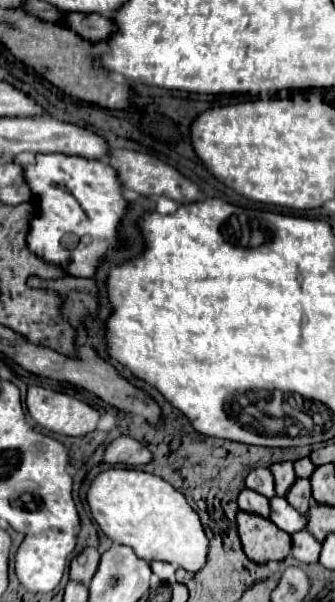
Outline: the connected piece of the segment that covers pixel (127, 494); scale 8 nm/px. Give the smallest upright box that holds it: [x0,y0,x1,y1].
[87,469,209,573]

